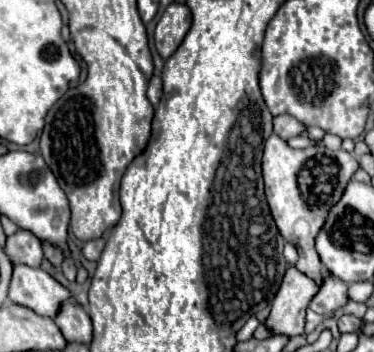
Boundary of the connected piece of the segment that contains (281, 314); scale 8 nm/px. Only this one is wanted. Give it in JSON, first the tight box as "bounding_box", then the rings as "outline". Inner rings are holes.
{"bounding_box":[267,266,321,336],"outline":[[[289,266],[281,288],[271,304],[271,314],[267,324],[275,334],[299,336],[305,330],[305,312],[313,296],[319,292],[321,282],[315,282],[307,274]]]}

